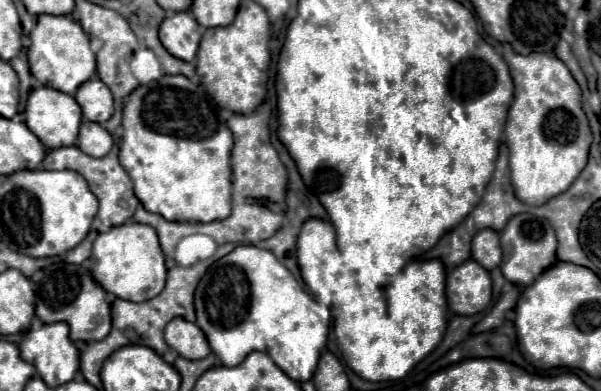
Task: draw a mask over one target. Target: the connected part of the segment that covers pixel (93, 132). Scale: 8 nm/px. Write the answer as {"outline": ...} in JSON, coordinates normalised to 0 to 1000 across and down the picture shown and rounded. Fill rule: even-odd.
{"outline":[[[140,304],[133,320],[133,350],[126,371],[150,402],[173,402],[186,381],[186,350],[173,320]]]}

